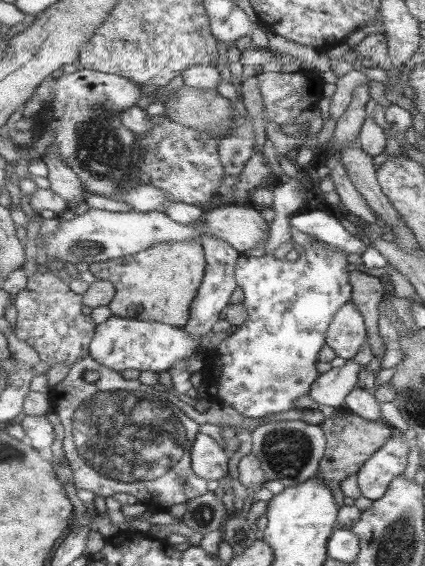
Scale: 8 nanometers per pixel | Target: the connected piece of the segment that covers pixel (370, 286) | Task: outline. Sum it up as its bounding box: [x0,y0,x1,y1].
[351,271,386,359]

